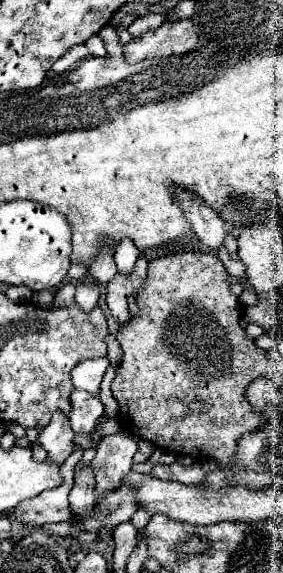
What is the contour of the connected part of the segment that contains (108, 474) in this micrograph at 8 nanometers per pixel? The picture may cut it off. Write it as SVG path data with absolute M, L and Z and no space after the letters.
M118 431L116 435L106 435L98 441L98 453L90 463L96 473L96 493L98 497L108 495L120 487L122 477L132 469L132 457L138 451L136 435Z

